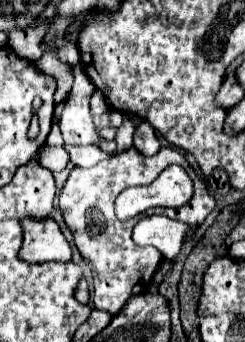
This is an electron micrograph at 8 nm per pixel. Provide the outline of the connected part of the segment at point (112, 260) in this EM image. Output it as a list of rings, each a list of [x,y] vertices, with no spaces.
[[[129,148],[125,152],[119,152],[107,158],[105,162],[99,162],[93,168],[75,166],[71,170],[59,196],[59,210],[73,232],[77,250],[81,252],[85,264],[89,264],[93,270],[93,304],[97,310],[105,310],[115,316],[133,294],[143,292],[147,288],[157,264],[161,262],[161,254],[157,252],[157,248],[141,248],[131,240],[131,232],[133,232],[133,226],[139,222],[139,216],[127,222],[117,220],[113,202],[123,188],[151,184],[171,164],[179,164],[189,174],[189,178],[193,180],[195,192],[187,204],[179,208],[159,208],[157,212],[173,220],[187,222],[191,228],[197,228],[205,222],[209,212],[215,208],[215,198],[207,192],[205,184],[195,174],[195,170],[185,160],[185,156],[175,148],[161,148],[159,154],[151,158],[143,156],[137,148]]]

